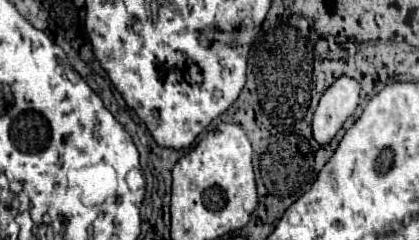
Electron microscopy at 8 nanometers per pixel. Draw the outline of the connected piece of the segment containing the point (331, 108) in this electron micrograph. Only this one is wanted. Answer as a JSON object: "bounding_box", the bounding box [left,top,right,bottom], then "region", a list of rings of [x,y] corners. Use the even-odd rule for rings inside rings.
{"bounding_box":[312,76,360,144],"region":[[[340,76],[320,98],[314,112],[312,132],[318,144],[330,144],[344,122],[356,112],[360,98],[360,84],[354,78]]]}

